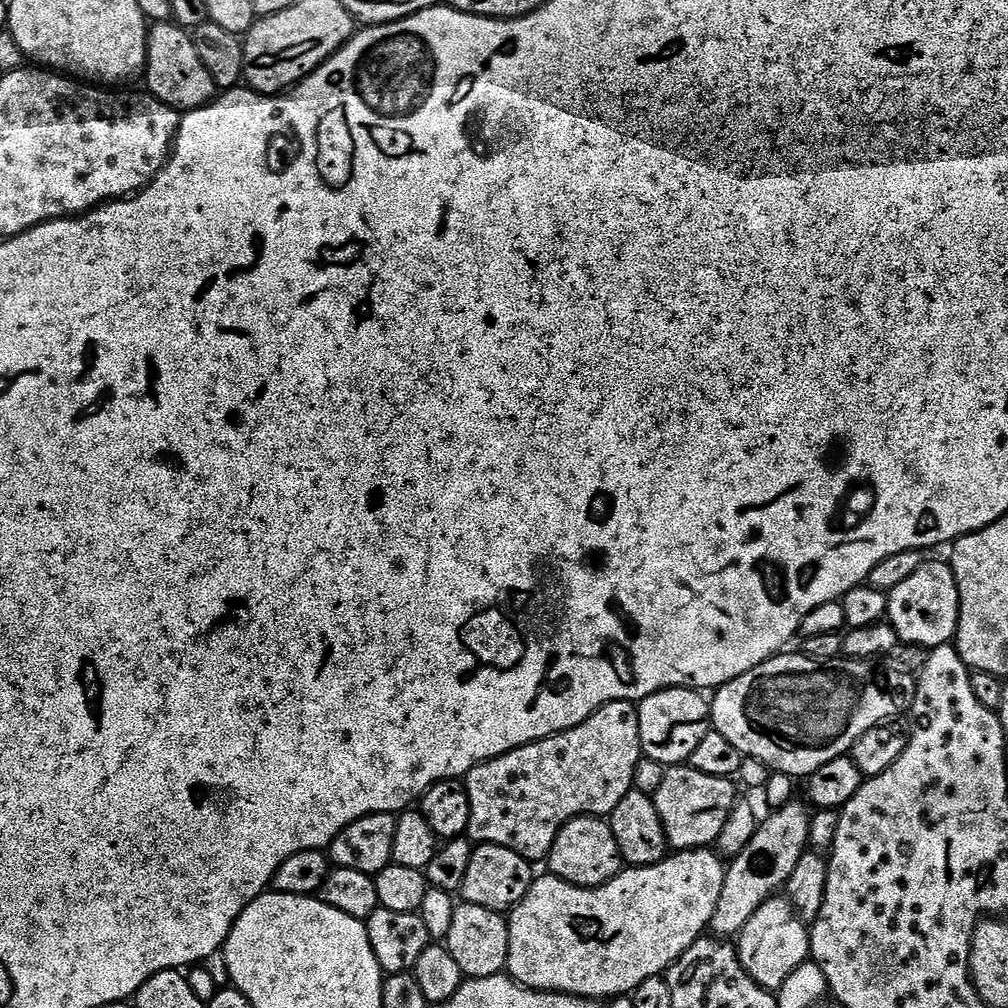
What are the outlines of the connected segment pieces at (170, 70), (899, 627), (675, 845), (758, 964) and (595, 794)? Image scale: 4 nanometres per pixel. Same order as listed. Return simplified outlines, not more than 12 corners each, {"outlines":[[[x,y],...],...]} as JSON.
{"outlines":[[[149,27],[147,91],[177,110],[218,95],[191,35]],[[922,562],[888,593],[901,645],[951,644],[959,617],[951,563]],[[665,771],[654,801],[673,849],[715,845],[738,803],[729,777]],[[783,895],[735,941],[754,982],[779,990],[809,963],[809,929]],[[638,707],[485,760],[467,839],[547,861],[633,789]]]}

